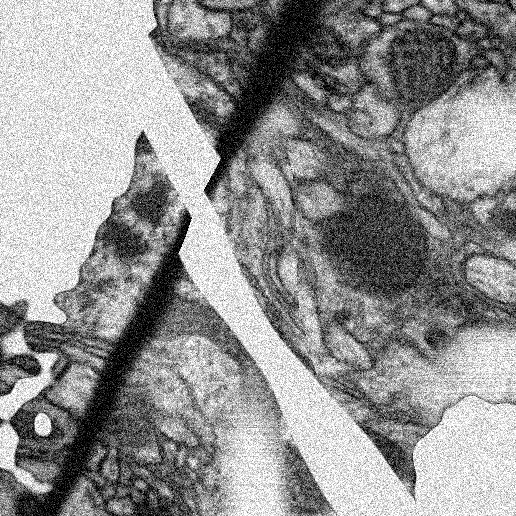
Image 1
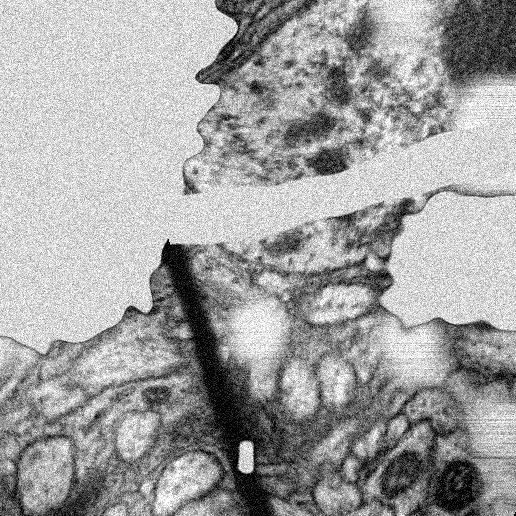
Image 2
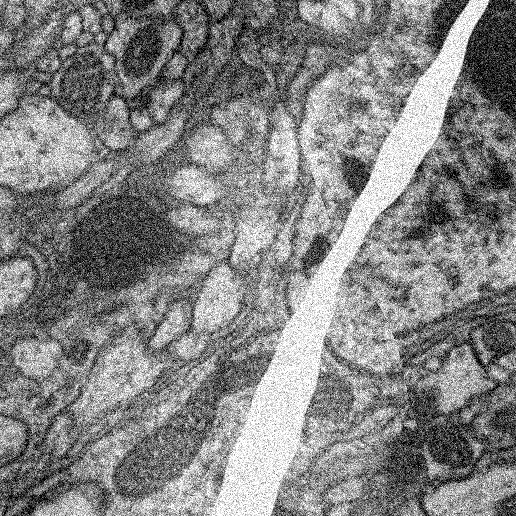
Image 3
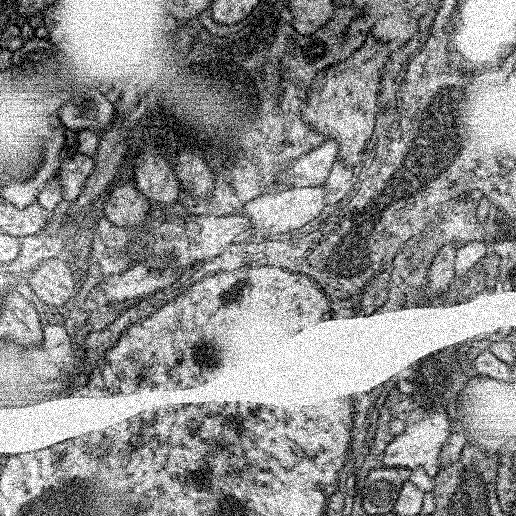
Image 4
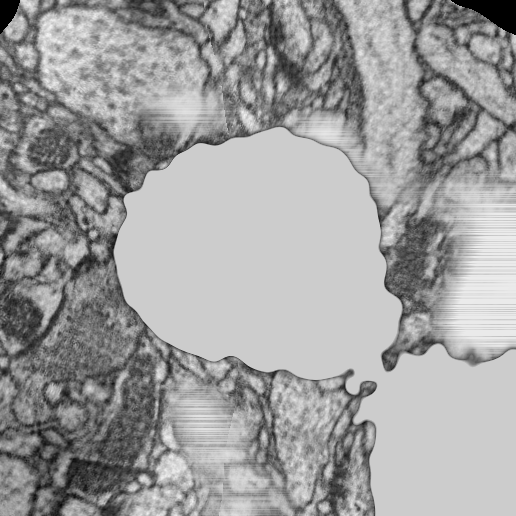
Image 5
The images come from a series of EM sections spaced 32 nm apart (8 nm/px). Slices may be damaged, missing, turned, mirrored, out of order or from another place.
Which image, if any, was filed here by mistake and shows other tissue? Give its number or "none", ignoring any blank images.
5

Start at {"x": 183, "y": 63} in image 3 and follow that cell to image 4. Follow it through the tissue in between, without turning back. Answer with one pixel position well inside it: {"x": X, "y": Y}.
{"x": 52, "y": 196}

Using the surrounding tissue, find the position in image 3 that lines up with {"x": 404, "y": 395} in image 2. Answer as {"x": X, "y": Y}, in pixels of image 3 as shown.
{"x": 199, "y": 62}

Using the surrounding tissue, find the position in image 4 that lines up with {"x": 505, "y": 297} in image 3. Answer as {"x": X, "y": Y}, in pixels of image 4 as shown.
{"x": 334, "y": 507}

